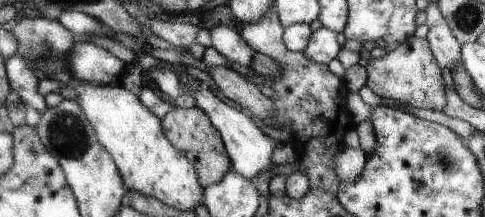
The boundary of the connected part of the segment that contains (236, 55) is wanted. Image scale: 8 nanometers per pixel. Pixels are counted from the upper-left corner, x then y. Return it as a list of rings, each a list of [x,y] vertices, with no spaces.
[[[217,24],[210,29],[212,47],[231,63],[239,63],[249,67],[256,51],[246,43],[239,30]]]

